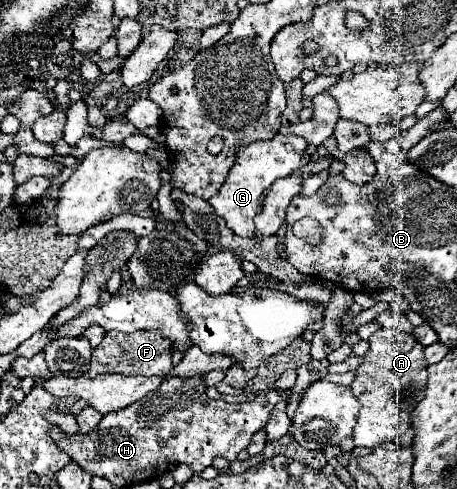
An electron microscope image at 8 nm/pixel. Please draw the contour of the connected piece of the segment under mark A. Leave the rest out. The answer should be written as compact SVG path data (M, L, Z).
M379 329L369 339L369 351L365 353L363 363L357 369L355 381L351 383L351 391L359 401L361 409L357 413L357 425L353 429L353 441L357 447L379 447L385 441L393 441L397 445L411 445L415 431L411 425L411 413L415 403L423 401L423 393L427 387L427 361L425 361L425 347L409 333L397 329Z

